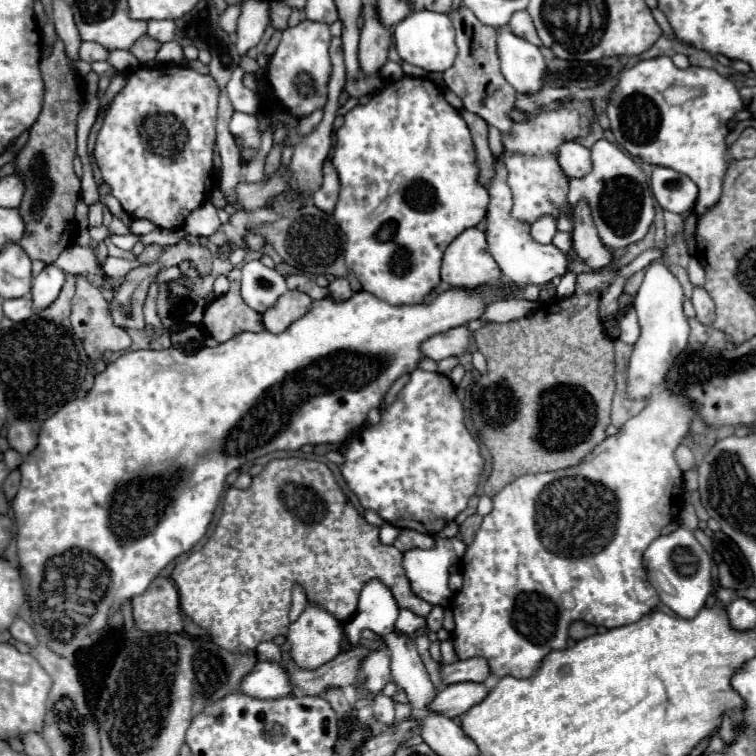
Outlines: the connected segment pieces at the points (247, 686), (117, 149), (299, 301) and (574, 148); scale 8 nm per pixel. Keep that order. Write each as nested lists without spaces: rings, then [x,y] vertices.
[[[258,661],[254,669],[240,681],[236,693],[244,693],[254,699],[278,699],[290,693],[288,673],[280,663]]]
[[[156,65],[156,67],[138,67],[134,69],[130,75],[128,75],[128,83],[126,87],[114,97],[106,117],[104,117],[104,123],[102,123],[102,129],[96,137],[96,147],[94,147],[94,157],[96,157],[96,163],[100,167],[100,173],[102,173],[102,179],[112,187],[112,195],[122,203],[124,211],[134,217],[134,219],[148,219],[152,221],[156,227],[160,229],[182,229],[188,215],[198,209],[208,197],[210,197],[210,191],[212,191],[212,173],[214,173],[214,165],[212,165],[212,157],[214,157],[214,151],[212,151],[212,145],[216,141],[216,123],[218,123],[218,85],[214,83],[214,79],[210,79],[210,75],[200,75],[196,73],[194,69],[186,67],[186,65]]]
[[[288,291],[270,309],[266,309],[262,313],[264,327],[270,333],[282,333],[282,331],[286,331],[286,327],[290,323],[294,323],[296,319],[306,315],[306,311],[310,311],[310,307],[312,307],[312,299],[306,293]]]
[[[568,141],[558,149],[558,163],[568,177],[586,177],[592,171],[590,151],[576,141]]]

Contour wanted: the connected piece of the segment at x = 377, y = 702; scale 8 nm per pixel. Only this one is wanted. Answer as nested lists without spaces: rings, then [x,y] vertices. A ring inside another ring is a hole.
[[[384,693],[382,695],[376,695],[374,701],[372,701],[372,711],[374,711],[374,717],[384,723],[384,725],[392,725],[394,723],[394,703],[390,697],[386,697]]]

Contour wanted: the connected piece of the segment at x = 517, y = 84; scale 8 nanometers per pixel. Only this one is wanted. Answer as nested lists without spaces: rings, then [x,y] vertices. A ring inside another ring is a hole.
[[[500,27],[496,47],[502,75],[518,93],[540,91],[544,87],[542,75],[546,71],[546,61],[536,45],[516,37],[508,27]]]

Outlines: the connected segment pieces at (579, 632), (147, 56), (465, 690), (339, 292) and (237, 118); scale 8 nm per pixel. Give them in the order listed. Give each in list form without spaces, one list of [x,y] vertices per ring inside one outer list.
[[[576,621],[576,623],[572,623],[572,627],[570,627],[570,637],[572,637],[574,641],[586,639],[586,637],[590,637],[590,635],[596,635],[596,633],[598,633],[598,629],[596,629],[594,625],[588,625],[588,623],[584,623],[584,621]]]
[[[144,35],[144,37],[140,37],[140,39],[132,45],[130,51],[136,55],[136,59],[138,59],[140,63],[150,63],[152,59],[156,59],[156,53],[158,53],[160,45],[162,45],[160,41]]]
[[[454,683],[438,691],[438,699],[434,699],[434,711],[442,711],[442,715],[460,717],[470,707],[482,703],[488,695],[488,687],[484,683]]]
[[[334,279],[328,285],[328,297],[334,299],[334,301],[346,301],[346,299],[350,299],[352,291],[350,291],[348,279]]]
[[[234,111],[230,119],[230,133],[234,137],[240,137],[244,141],[242,159],[248,163],[256,157],[258,145],[260,145],[260,131],[258,131],[258,119],[254,115],[246,115],[240,111]]]

